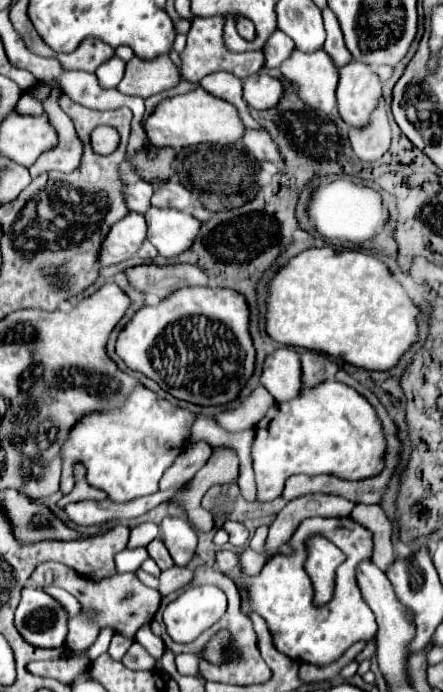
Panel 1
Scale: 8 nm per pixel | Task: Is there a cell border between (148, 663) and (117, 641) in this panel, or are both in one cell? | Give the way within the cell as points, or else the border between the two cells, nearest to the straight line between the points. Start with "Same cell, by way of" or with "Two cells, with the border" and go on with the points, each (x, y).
Two cells, with the border (121, 661), (123, 659), (123, 656), (128, 652), (128, 649), (131, 647), (131, 644), (134, 642)

